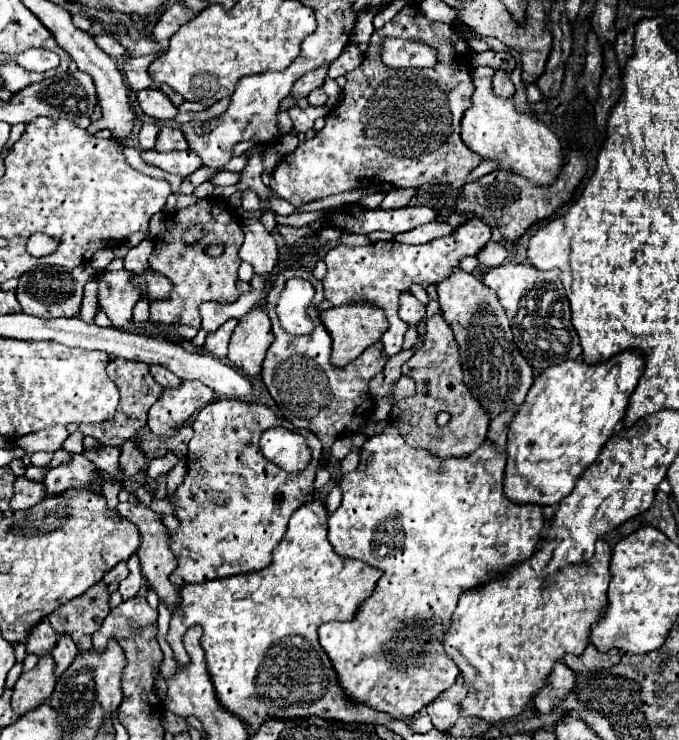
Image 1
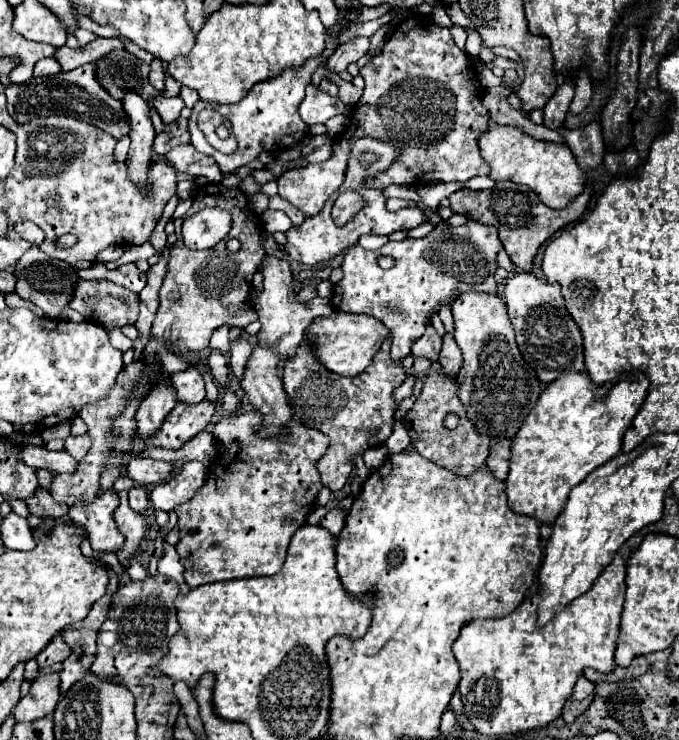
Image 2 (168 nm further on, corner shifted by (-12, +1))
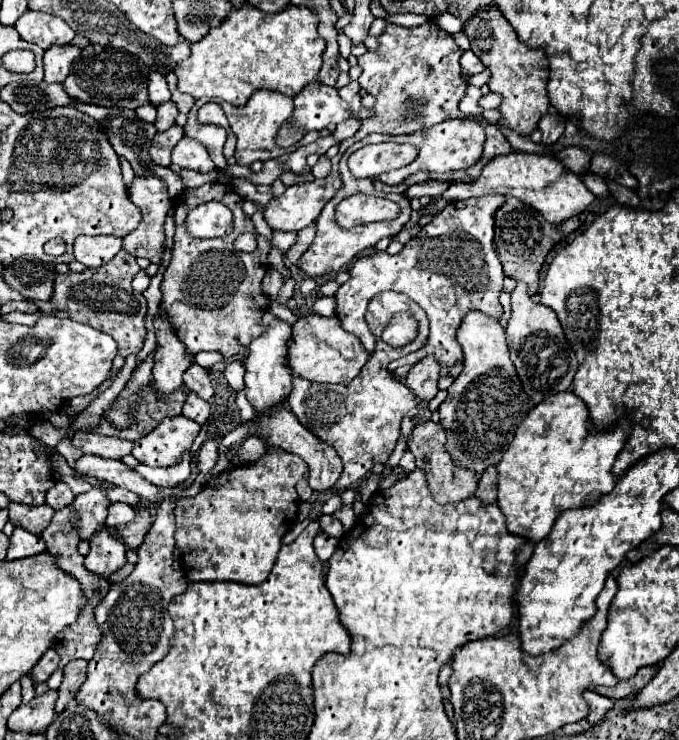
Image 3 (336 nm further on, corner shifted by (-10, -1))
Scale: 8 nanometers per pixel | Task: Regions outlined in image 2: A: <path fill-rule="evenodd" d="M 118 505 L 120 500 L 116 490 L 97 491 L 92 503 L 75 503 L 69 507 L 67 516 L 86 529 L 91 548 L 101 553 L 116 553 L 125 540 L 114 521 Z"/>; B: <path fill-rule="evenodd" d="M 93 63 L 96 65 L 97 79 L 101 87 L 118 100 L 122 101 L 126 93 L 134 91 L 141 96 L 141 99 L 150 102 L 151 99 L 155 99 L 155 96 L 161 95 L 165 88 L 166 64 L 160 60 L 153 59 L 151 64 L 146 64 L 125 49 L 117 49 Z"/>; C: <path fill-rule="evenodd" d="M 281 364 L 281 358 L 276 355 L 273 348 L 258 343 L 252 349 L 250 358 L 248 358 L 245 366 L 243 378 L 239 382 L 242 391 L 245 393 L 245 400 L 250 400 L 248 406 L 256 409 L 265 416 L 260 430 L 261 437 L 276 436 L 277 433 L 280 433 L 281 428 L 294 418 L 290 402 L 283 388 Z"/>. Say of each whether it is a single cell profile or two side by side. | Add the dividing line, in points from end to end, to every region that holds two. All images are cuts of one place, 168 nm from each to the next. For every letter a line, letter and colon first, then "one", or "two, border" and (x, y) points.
A: one
B: two, border (149, 64), (147, 81), (160, 93)
C: one

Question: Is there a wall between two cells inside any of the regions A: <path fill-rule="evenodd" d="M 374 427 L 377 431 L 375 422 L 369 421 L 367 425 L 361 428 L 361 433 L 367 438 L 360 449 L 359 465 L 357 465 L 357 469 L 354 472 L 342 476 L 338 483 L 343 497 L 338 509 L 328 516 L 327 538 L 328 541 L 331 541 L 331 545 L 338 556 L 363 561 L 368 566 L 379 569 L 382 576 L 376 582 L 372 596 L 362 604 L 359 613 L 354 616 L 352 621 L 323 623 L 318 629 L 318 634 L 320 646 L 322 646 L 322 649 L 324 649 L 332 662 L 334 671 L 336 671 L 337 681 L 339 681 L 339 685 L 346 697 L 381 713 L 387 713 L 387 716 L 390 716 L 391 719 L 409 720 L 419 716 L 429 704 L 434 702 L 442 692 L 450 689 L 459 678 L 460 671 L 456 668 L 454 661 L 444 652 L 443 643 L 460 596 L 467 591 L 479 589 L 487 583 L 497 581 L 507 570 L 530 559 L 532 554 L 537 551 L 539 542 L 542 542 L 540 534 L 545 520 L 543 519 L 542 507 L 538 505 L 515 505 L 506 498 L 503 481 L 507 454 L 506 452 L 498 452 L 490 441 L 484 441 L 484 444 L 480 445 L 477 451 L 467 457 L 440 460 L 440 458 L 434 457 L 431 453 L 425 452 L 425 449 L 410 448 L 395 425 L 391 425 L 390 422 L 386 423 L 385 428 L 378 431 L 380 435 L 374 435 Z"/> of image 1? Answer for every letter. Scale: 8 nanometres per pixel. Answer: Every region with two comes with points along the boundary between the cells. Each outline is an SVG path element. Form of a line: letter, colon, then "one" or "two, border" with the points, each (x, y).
A: one

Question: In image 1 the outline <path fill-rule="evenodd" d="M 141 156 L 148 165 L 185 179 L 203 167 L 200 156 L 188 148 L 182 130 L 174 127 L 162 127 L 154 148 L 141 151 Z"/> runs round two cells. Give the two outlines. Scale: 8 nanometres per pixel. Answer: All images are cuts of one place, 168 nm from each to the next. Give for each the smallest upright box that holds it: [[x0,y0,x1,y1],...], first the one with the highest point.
[[153,126,188,152],[141,148,203,179]]

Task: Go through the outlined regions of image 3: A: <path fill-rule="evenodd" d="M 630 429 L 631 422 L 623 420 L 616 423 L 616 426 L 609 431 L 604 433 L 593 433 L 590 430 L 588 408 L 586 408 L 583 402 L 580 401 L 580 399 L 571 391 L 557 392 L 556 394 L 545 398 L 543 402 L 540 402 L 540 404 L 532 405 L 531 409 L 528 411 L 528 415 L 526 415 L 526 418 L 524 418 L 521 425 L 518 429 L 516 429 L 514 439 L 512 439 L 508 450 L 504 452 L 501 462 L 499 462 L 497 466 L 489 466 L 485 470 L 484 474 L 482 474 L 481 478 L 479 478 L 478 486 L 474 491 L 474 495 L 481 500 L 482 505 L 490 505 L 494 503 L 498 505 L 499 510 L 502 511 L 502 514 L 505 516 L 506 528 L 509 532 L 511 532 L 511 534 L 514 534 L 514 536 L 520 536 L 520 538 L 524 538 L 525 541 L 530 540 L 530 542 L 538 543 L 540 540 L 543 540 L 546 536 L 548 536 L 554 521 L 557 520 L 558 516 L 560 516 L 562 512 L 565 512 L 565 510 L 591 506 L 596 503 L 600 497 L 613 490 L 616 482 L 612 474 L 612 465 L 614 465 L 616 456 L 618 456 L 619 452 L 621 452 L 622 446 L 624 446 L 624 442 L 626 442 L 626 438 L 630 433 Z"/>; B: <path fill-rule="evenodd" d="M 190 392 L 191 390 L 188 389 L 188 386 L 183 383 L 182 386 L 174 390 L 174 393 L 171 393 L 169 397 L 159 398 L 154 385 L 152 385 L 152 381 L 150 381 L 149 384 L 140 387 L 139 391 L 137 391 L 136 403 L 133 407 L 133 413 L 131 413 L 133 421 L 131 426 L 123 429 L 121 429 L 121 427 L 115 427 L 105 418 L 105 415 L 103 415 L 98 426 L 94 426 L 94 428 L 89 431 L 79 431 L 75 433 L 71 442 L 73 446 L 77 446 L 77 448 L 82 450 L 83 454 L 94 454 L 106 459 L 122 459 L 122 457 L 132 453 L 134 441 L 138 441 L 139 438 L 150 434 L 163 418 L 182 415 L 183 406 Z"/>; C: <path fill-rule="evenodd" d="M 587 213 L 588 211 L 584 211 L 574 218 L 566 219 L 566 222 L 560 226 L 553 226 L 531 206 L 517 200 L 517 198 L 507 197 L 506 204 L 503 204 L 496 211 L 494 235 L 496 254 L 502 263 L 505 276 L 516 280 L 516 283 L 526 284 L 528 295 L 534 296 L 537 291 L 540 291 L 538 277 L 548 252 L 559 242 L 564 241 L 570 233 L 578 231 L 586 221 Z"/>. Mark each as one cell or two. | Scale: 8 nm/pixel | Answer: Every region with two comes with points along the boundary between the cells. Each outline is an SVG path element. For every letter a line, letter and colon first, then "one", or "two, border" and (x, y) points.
A: two, border (497, 466), (496, 484), (495, 502)
B: two, border (89, 432), (119, 436), (133, 441)
C: one

